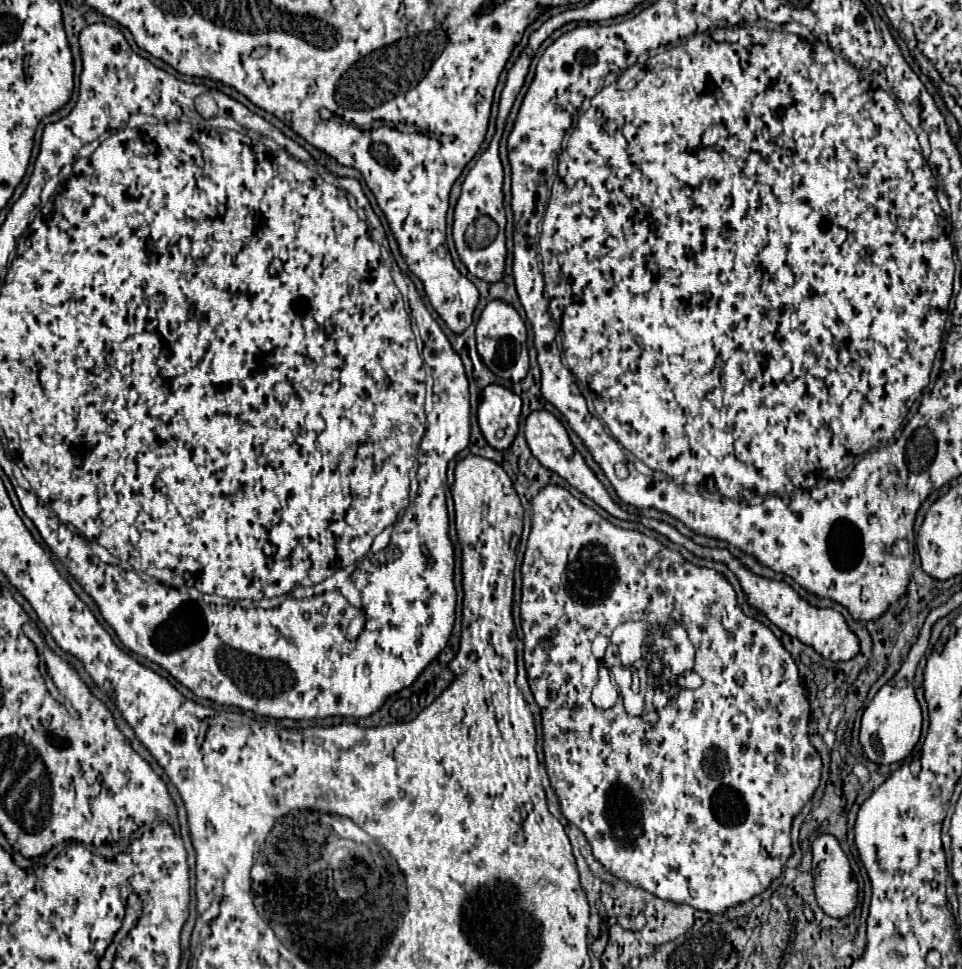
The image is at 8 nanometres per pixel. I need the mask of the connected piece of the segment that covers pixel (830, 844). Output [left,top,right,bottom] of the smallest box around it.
[812,834,858,918]

